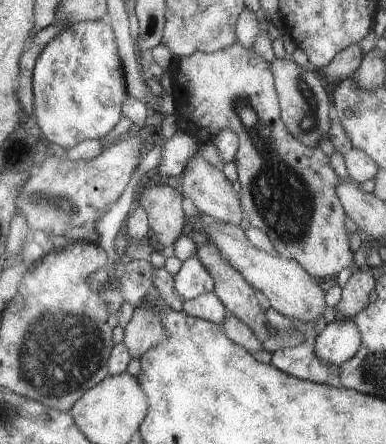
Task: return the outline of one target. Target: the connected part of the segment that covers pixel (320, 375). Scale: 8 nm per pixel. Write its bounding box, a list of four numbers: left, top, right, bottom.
[266,307,339,384]

